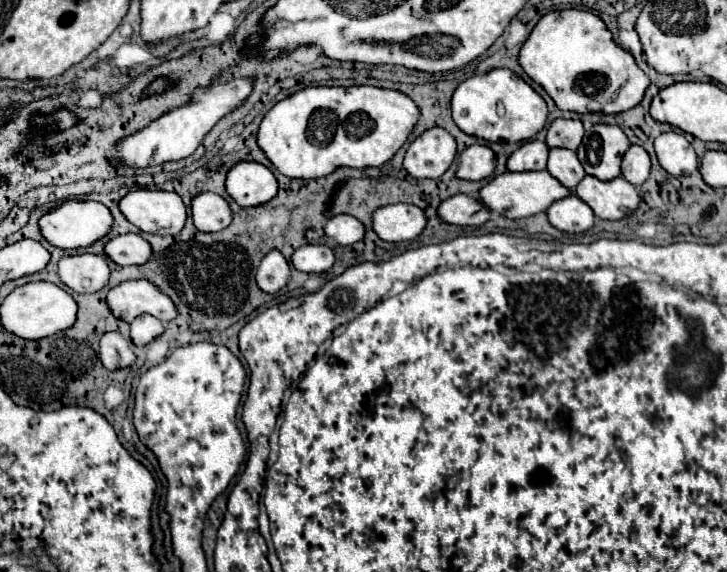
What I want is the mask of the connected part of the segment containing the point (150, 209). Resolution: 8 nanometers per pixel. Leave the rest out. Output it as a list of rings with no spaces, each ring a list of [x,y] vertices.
[[[136,189],[118,203],[122,215],[140,231],[178,235],[186,221],[186,207],[176,193]]]

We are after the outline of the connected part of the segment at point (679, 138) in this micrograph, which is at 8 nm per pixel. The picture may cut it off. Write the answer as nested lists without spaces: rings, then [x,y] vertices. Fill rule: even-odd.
[[[662,133],[654,141],[660,165],[674,177],[688,175],[698,169],[698,157],[682,133]]]

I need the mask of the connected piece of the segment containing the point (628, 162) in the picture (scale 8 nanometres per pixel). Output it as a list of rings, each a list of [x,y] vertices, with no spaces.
[[[632,145],[622,159],[622,177],[632,185],[642,185],[648,179],[650,157],[640,145]]]

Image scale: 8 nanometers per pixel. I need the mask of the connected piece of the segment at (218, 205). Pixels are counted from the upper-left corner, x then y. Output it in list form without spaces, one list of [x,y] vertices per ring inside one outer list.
[[[200,193],[192,199],[192,221],[198,231],[222,231],[232,221],[228,203],[216,193]]]

